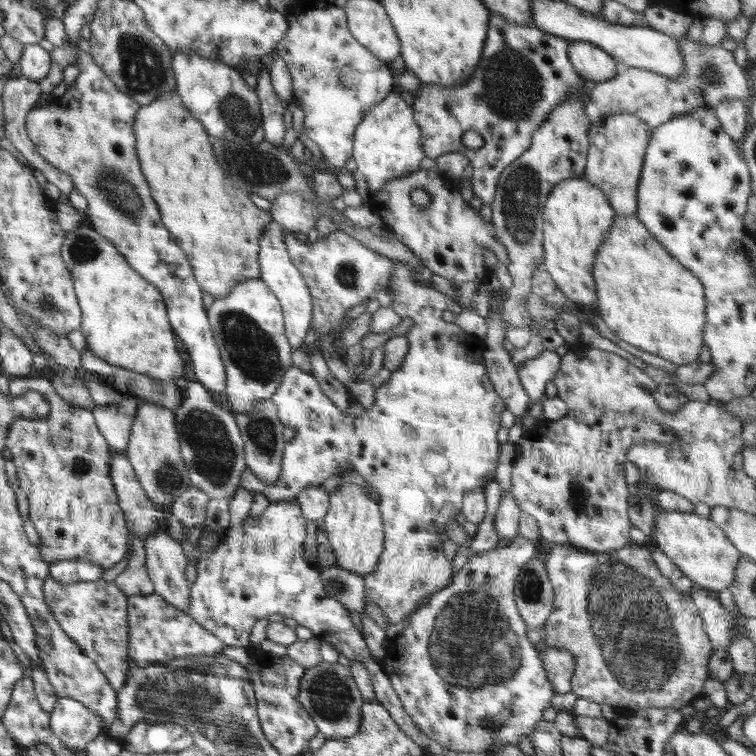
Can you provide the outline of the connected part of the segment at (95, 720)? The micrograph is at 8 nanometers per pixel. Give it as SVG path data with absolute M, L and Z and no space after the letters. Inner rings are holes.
M72 698L56 700L49 720L52 732L73 751L84 750L98 734L105 734L100 716Z

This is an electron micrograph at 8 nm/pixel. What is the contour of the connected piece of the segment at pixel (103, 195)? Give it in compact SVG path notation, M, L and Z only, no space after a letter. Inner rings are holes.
M76 49L74 66L80 70L74 84L69 86L60 98L50 99L48 106L36 108L28 112L26 117L27 134L34 144L36 152L62 172L70 176L74 188L78 190L88 202L85 220L98 234L107 238L127 258L128 264L143 280L150 282L162 294L167 307L169 324L175 335L182 340L192 359L192 370L196 380L216 396L220 401L224 399L226 390L226 368L222 363L214 334L210 329L207 311L204 307L202 290L194 278L194 271L186 253L178 246L170 231L161 221L160 211L156 201L152 198L152 191L146 177L142 174L138 155L136 155L136 141L134 119L140 104L131 99L109 80L102 69L93 61L91 53Z

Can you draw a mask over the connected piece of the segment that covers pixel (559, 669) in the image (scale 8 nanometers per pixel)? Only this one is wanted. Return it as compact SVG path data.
M548 645L542 648L542 651L538 650L538 652L554 692L558 694L570 692L571 678L574 674L574 668L576 668L574 655L566 649L554 648Z

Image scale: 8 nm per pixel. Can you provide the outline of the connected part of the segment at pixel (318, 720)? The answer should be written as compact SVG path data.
M322 660L318 666L306 669L300 681L299 700L326 739L350 737L358 733L364 700L354 682L350 666Z

